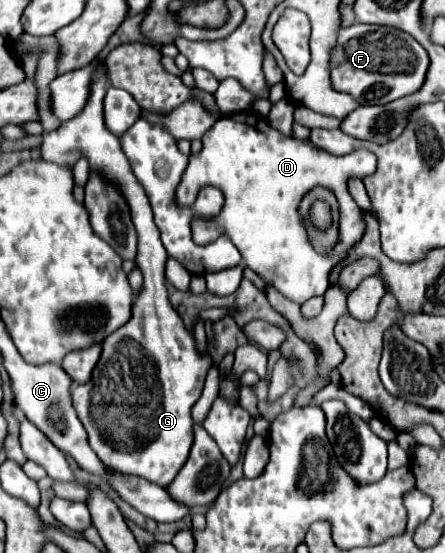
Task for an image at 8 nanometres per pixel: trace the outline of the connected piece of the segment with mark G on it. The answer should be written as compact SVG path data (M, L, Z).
M95 67L87 105L71 121L63 121L55 131L43 137L41 157L67 167L73 167L79 157L85 157L91 171L99 173L123 193L139 237L135 263L143 273L143 289L135 295L131 319L103 341L103 353L93 369L91 381L71 389L71 403L89 435L89 445L107 469L141 475L165 487L187 461L193 443L191 407L203 391L213 359L197 349L193 335L167 299L163 275L167 251L159 239L159 229L153 223L153 213L143 187L137 183L127 157L123 157L119 139L105 127L105 91L105 71Z

